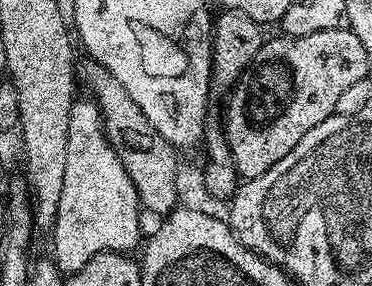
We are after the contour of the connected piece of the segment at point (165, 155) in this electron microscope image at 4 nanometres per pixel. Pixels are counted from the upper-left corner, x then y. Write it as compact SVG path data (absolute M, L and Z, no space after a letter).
M93 62L79 63L76 68L76 76L86 88L91 88L92 99L98 105L102 115L102 128L111 146L116 150L124 170L128 172L128 178L132 180L132 186L136 186L139 205L146 208L157 218L165 218L179 207L178 200L178 156L179 153L166 141L160 138L160 134L144 118L144 110L132 102L130 95L104 70L99 64Z

